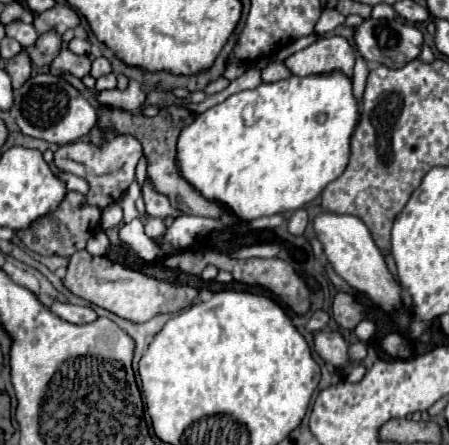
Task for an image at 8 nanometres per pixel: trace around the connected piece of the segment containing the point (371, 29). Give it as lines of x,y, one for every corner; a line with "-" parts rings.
366,18
358,28
356,28
356,46
358,52
366,62
380,62
388,68
400,68
406,66
408,62
416,60
420,56
424,38
422,32
414,26
408,26
402,20
374,20

